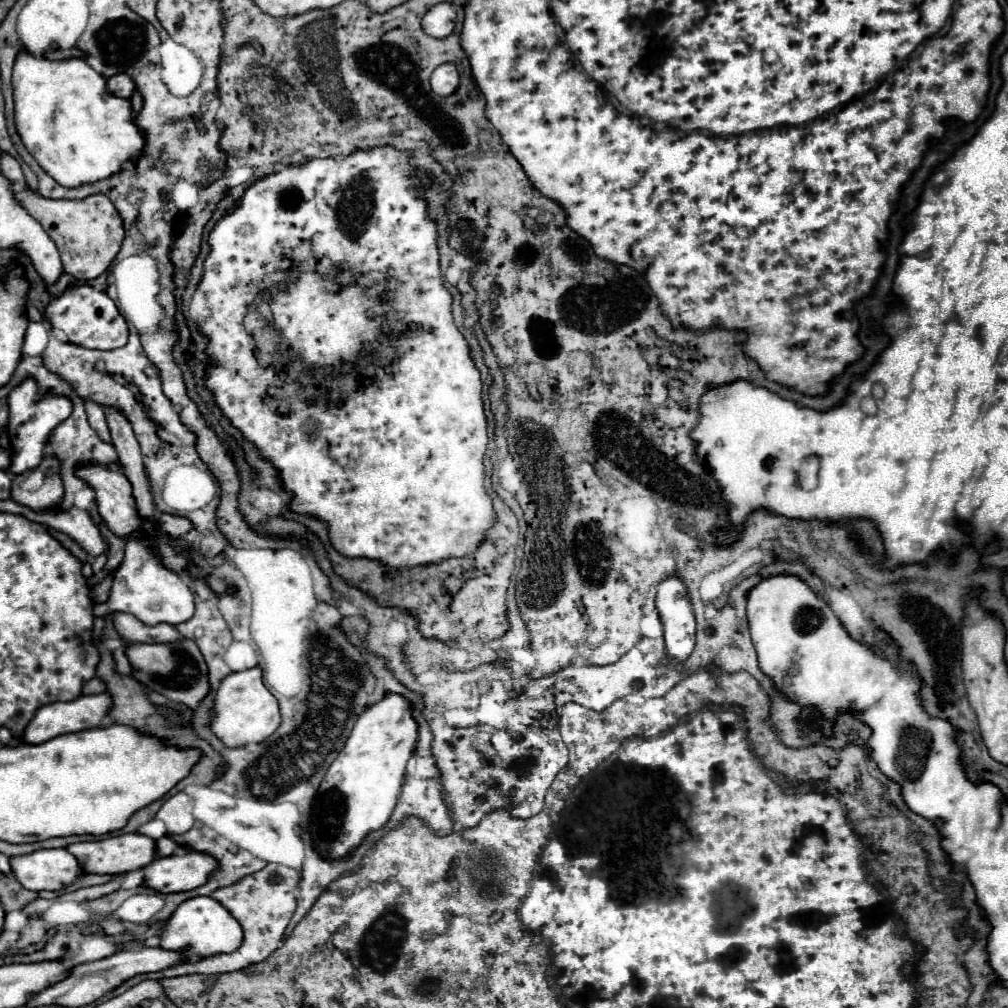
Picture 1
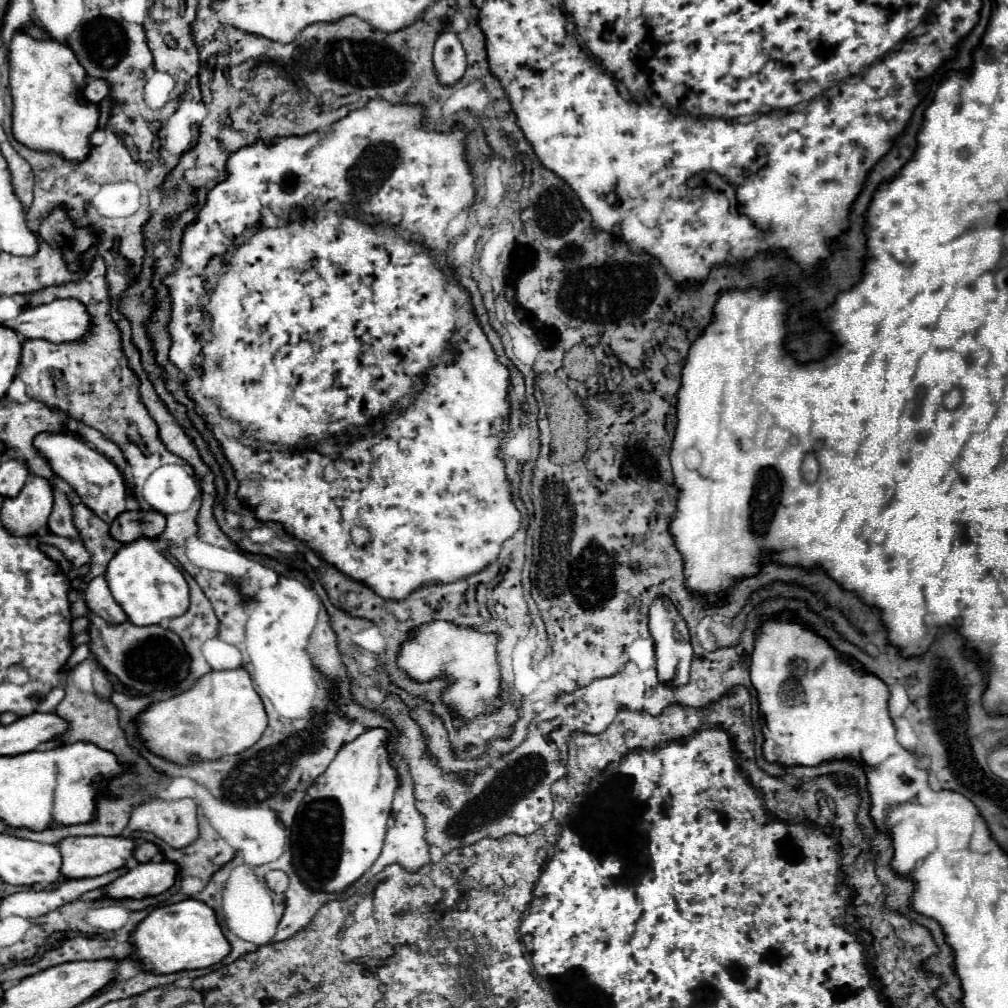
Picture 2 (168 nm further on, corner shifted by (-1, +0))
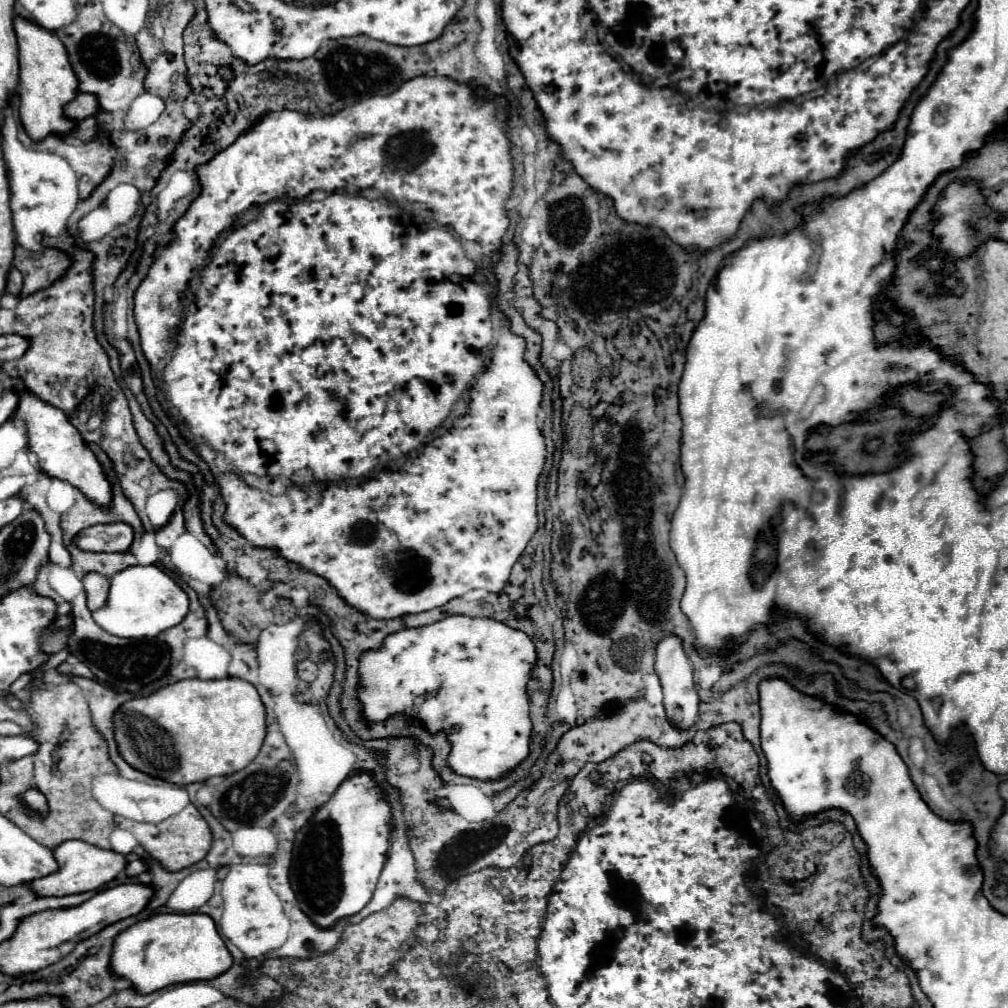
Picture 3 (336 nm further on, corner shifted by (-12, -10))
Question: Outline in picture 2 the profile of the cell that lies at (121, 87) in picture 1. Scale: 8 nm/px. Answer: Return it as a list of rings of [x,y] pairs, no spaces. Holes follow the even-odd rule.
[[[90,80],[90,82],[84,86],[82,96],[84,96],[88,102],[98,104],[100,100],[104,100],[104,98],[108,96],[108,84],[104,84],[104,80]]]

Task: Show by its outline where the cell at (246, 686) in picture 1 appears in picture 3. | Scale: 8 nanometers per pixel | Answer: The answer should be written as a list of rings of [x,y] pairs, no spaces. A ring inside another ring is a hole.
[[[241,678],[183,680],[155,694],[133,698],[125,702],[115,714],[115,738],[121,756],[141,772],[181,786],[243,770],[243,766],[247,766],[255,758],[255,754],[259,754],[265,734],[265,706],[255,686]]]

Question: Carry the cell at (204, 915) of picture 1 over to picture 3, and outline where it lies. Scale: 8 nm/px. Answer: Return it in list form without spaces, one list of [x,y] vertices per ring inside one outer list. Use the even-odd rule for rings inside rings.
[[[155,914],[141,920],[115,938],[111,956],[115,974],[131,980],[133,988],[141,994],[183,982],[213,980],[227,972],[231,964],[233,956],[207,914]]]

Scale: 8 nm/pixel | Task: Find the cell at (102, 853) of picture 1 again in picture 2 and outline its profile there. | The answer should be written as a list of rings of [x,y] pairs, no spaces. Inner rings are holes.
[[[70,836],[56,844],[62,854],[60,874],[66,878],[92,878],[112,872],[132,856],[132,838]]]

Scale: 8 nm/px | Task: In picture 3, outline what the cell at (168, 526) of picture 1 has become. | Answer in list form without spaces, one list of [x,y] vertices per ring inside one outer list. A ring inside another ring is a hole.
[[[125,522],[97,524],[77,534],[75,544],[89,552],[127,552],[133,542],[133,530]]]

